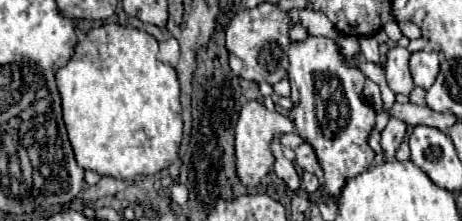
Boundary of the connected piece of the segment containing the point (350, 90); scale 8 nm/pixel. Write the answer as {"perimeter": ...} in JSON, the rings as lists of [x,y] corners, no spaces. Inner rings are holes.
{"perimeter":[[[307,38],[289,48],[291,114],[297,134],[313,146],[323,168],[323,196],[337,198],[345,182],[373,164],[375,152],[367,138],[375,126],[375,110],[363,102],[365,74],[343,56],[339,44],[331,38]]]}

